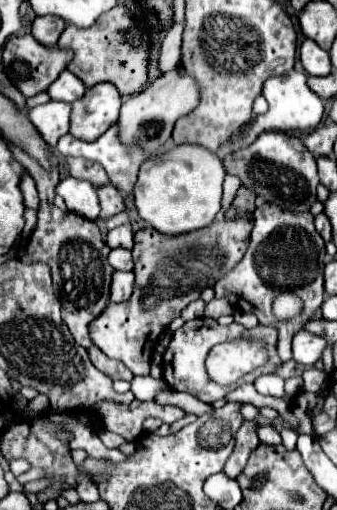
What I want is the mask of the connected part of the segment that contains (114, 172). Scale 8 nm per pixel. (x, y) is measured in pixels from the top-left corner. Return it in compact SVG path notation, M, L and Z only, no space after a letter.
M112 126L94 142L84 142L72 134L64 134L58 140L56 150L62 156L84 156L86 160L102 164L110 182L126 194L134 190L134 172L138 176L140 164L150 156L150 152L142 152L138 148L126 150L126 146L118 142L116 126Z

